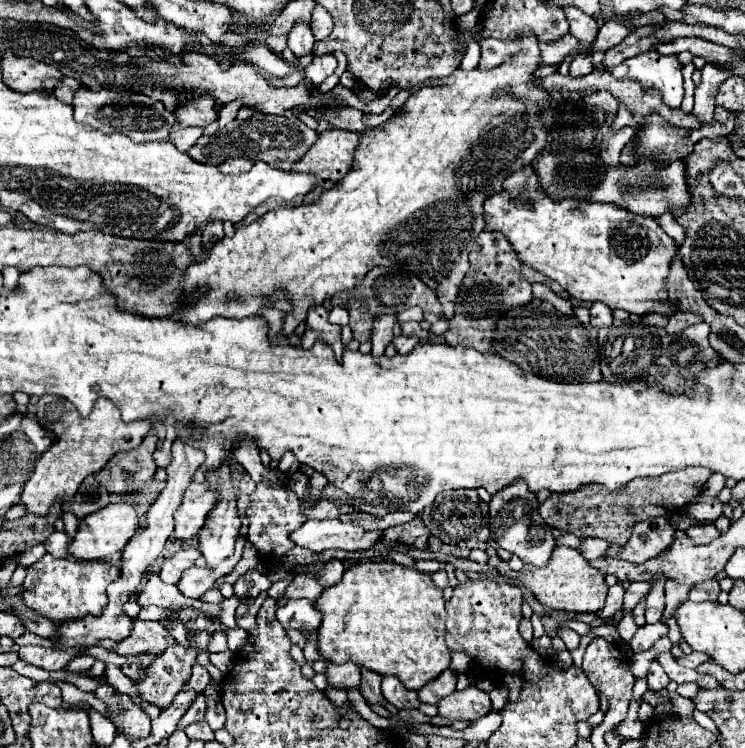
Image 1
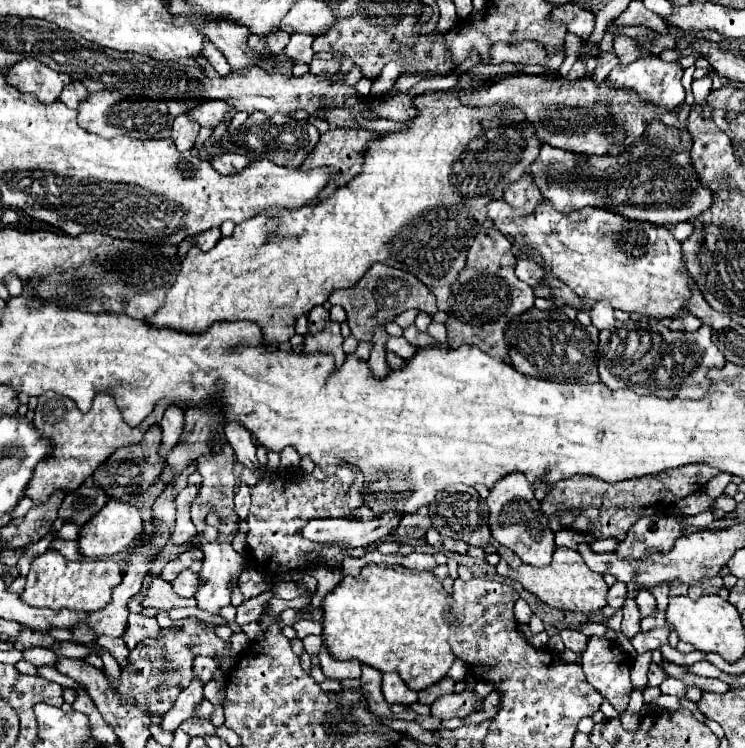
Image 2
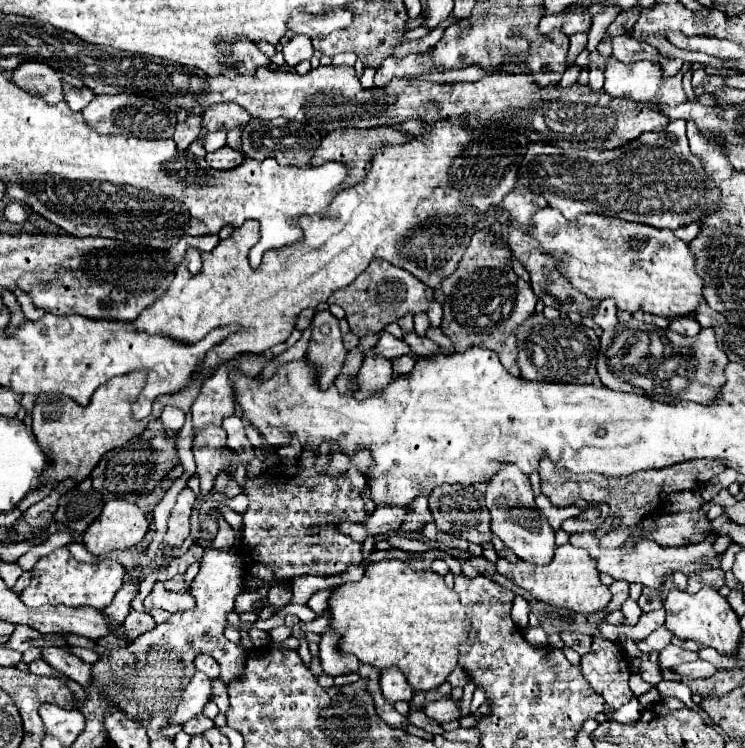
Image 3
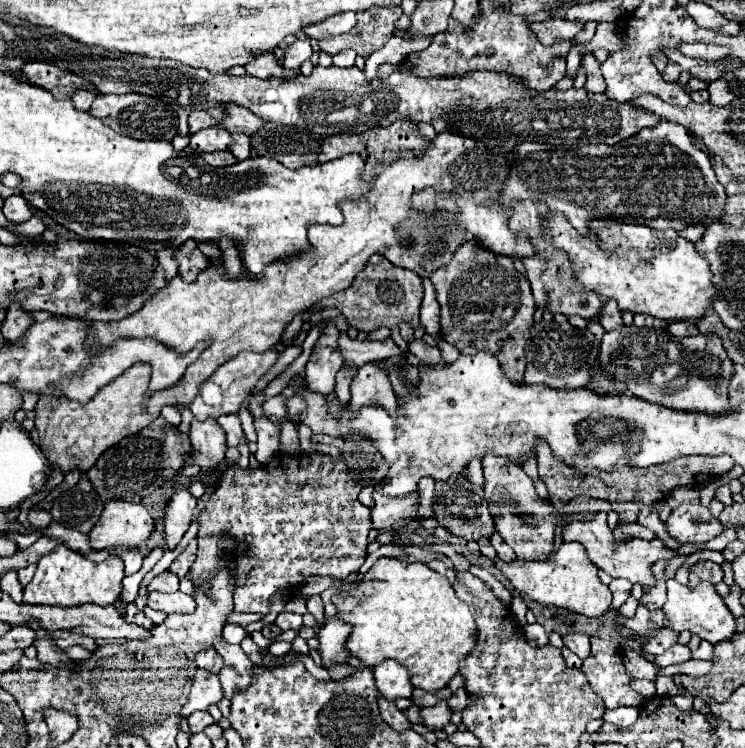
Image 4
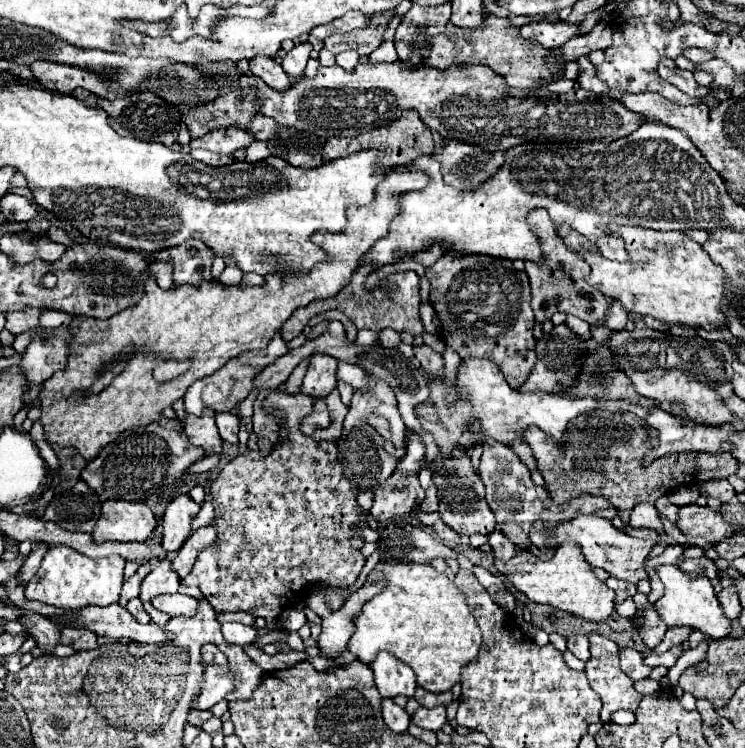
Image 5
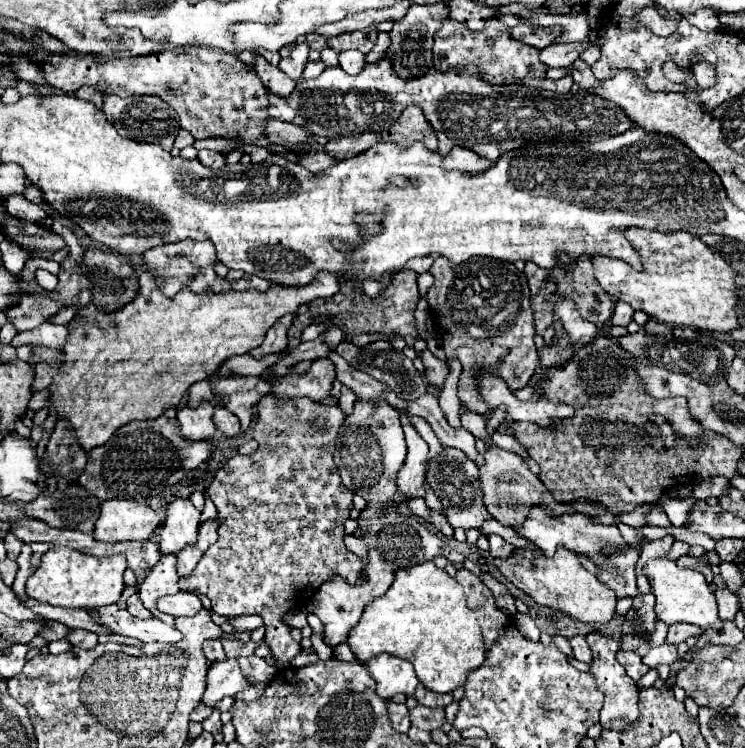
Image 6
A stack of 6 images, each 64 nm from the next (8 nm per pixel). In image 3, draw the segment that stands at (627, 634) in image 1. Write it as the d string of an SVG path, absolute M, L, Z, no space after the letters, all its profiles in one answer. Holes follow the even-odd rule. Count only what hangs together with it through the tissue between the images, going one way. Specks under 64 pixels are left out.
M626 600L624 602L624 606L622 606L622 612L624 612L624 624L626 626L634 626L636 622L638 622L638 618L640 618L640 614L642 614L642 610L640 610L640 606L634 602L634 600Z

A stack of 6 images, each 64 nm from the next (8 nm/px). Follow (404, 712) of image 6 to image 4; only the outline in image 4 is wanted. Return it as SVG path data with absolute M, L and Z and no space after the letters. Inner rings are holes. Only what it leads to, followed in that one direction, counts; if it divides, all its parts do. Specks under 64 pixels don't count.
M378 694L378 708L380 708L382 720L384 720L390 728L394 728L396 732L404 732L404 730L410 728L410 722L406 720L404 712L400 712L394 702L388 702L388 700L382 698L380 694Z

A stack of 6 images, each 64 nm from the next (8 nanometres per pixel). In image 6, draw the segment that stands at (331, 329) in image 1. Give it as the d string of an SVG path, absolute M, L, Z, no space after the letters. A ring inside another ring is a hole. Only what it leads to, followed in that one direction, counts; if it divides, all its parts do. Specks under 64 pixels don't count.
M316 358L316 360L312 360L312 368L306 374L298 376L298 374L290 372L288 376L274 380L272 394L276 394L278 398L306 396L314 402L320 402L326 396L330 396L334 380L336 380L336 374L334 374L332 360Z

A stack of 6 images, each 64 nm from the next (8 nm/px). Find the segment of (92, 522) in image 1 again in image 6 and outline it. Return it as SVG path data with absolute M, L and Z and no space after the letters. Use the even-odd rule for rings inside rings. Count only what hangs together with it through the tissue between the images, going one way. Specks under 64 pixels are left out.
M108 500L96 520L94 540L122 542L148 540L160 524L160 516L150 508L132 500Z

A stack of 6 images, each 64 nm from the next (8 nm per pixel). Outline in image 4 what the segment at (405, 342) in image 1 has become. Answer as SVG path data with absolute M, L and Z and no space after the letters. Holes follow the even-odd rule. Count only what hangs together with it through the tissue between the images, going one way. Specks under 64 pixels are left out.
M340 334L340 352L346 362L356 364L358 368L370 360L386 360L390 356L402 354L392 338L386 338L382 342L358 342L348 338L348 334Z

